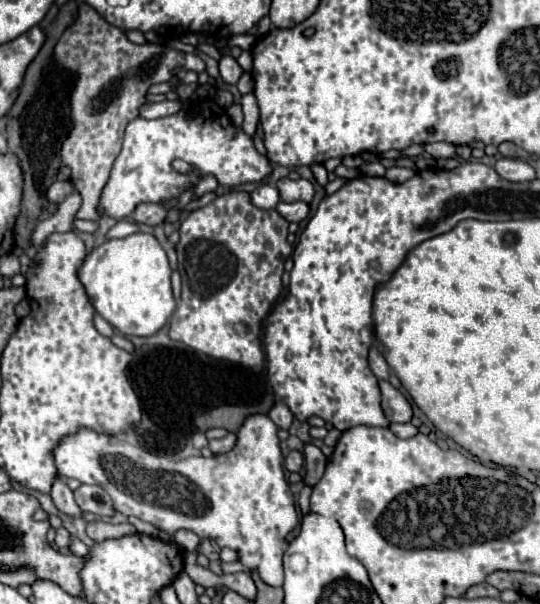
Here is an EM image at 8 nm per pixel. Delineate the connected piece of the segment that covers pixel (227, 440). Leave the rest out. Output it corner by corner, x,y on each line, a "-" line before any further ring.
229,432
225,438
221,440
209,440
209,448
213,454
225,454
229,452
233,446
237,444
237,436
233,432

